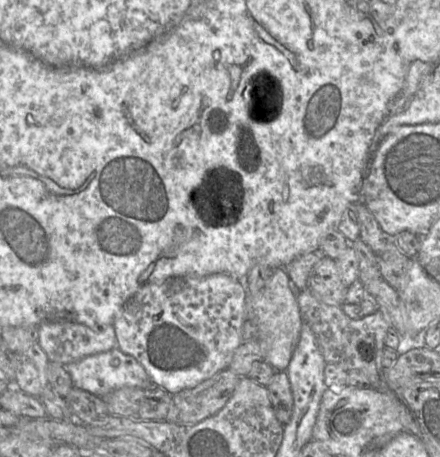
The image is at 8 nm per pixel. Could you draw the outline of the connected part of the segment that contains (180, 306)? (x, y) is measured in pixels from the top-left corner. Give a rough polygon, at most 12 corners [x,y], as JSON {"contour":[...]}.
{"contour":[[225,273],[142,288],[117,348],[171,395],[229,367],[247,292]]}

